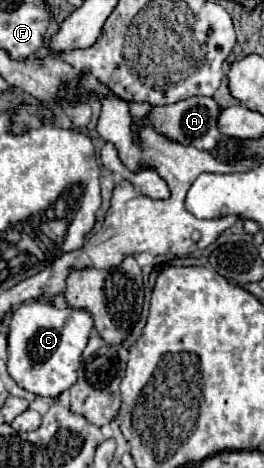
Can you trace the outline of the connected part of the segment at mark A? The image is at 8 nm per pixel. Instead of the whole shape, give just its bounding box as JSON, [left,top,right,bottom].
[149,96,221,150]

